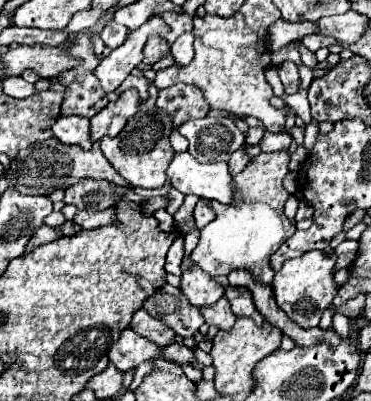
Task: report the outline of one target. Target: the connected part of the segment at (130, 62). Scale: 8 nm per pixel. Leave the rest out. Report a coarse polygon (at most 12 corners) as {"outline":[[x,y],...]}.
{"outline":[[161,16],[131,30],[95,68],[105,92],[115,90],[141,64],[151,34],[171,30]]}

